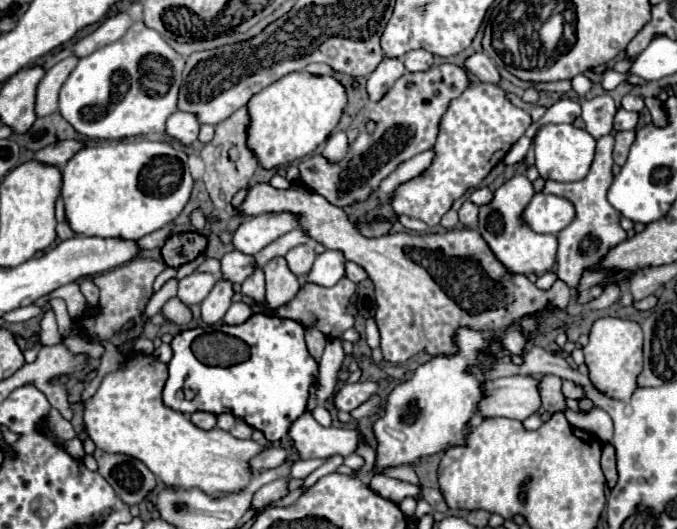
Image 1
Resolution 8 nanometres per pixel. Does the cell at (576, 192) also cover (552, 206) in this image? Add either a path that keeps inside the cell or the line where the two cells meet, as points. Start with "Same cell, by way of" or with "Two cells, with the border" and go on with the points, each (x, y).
Two cells, with the border (542, 192), (568, 199), (575, 207), (574, 220), (555, 235)

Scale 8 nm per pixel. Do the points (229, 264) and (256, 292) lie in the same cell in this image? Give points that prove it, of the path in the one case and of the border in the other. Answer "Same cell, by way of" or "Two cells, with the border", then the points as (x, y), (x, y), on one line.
Two cells, with the border (239, 288), (241, 284), (250, 275), (252, 275), (252, 273), (257, 268)

